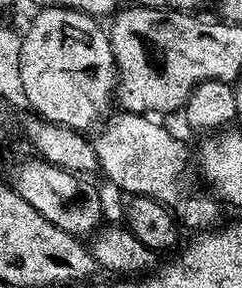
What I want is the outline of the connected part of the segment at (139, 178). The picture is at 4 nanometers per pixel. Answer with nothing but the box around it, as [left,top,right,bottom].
[93,111,189,205]

